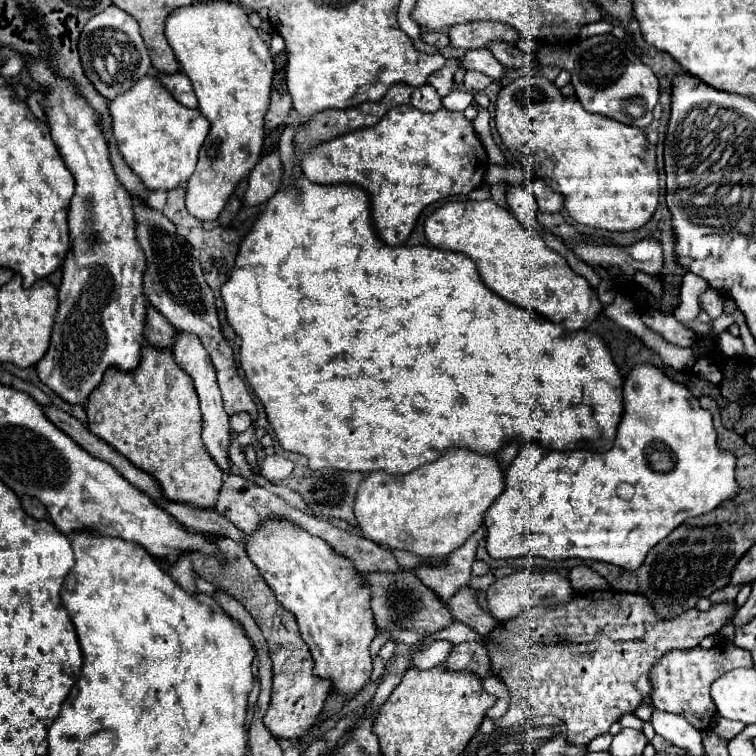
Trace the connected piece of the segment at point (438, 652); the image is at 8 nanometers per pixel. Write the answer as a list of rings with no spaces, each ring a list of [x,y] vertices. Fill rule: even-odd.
[[[432,641],[430,645],[422,647],[420,651],[414,653],[412,661],[408,663],[406,669],[432,669],[438,667],[446,661],[448,653],[452,649],[450,641]]]

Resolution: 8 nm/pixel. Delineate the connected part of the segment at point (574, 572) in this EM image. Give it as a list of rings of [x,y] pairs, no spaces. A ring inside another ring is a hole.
[[[576,565],[576,567],[572,567],[568,579],[570,579],[570,585],[576,591],[580,591],[580,593],[594,591],[594,589],[608,589],[608,583],[604,583],[602,575],[592,571],[588,565]]]

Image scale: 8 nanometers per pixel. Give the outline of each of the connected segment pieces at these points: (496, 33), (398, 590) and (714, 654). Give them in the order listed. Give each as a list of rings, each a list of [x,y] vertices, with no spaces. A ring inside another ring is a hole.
[[[476,21],[476,23],[450,27],[448,37],[450,37],[450,45],[458,49],[484,49],[492,41],[516,43],[520,39],[520,35],[512,31],[512,27],[492,21]]]
[[[398,571],[398,575],[362,575],[362,581],[370,587],[370,607],[374,611],[374,623],[378,629],[388,629],[394,641],[414,645],[426,635],[438,633],[454,623],[454,617],[446,609],[446,603],[436,599],[432,591],[420,583],[420,579],[410,571]]]
[[[720,641],[712,649],[694,647],[692,651],[670,651],[664,655],[664,661],[660,661],[652,669],[652,705],[660,711],[682,715],[694,729],[706,731],[710,729],[710,723],[714,721],[716,707],[710,699],[710,685],[722,677],[724,673],[736,669],[736,667],[752,667],[752,657],[748,651],[736,647],[732,641]]]

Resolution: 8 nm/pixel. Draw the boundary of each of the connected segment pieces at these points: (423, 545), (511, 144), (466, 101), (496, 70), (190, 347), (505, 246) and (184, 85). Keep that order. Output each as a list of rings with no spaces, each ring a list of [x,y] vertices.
[[[448,449],[430,465],[422,465],[406,475],[388,475],[382,471],[370,473],[358,487],[354,499],[354,515],[364,539],[390,549],[406,549],[422,557],[446,557],[462,547],[466,539],[482,525],[484,513],[504,491],[504,473],[494,457],[476,455],[464,449]]]
[[[520,77],[500,89],[496,129],[514,159],[566,197],[564,207],[576,223],[602,231],[636,231],[654,215],[658,207],[656,147],[648,143],[642,129],[584,111],[576,97],[564,97],[560,89],[544,77]]]
[[[464,89],[450,91],[446,97],[442,97],[442,107],[448,109],[448,111],[464,111],[472,103],[474,103],[472,93],[470,91],[464,91]]]
[[[484,49],[484,51],[466,51],[460,59],[460,67],[462,69],[474,69],[474,71],[482,71],[482,73],[486,73],[488,77],[492,77],[492,79],[498,79],[498,77],[502,77],[502,73],[506,71],[496,59],[494,59],[494,55],[488,51],[488,49]]]
[[[178,335],[176,343],[174,343],[174,359],[176,363],[192,377],[196,393],[200,397],[200,409],[202,409],[202,441],[204,447],[208,451],[208,455],[214,459],[214,463],[222,469],[222,473],[230,473],[230,459],[228,459],[228,447],[230,447],[230,423],[228,423],[228,415],[222,407],[222,397],[220,397],[220,389],[216,383],[216,373],[212,367],[212,361],[208,359],[208,353],[204,351],[200,339],[196,339],[196,335]]]
[[[492,199],[450,201],[426,219],[424,231],[432,247],[460,251],[476,261],[482,281],[496,295],[532,309],[568,331],[582,329],[602,311],[592,285],[572,271],[560,253],[546,245],[542,233],[524,227],[508,209],[496,205]]]
[[[178,71],[178,73],[172,73],[172,75],[158,75],[158,79],[162,81],[162,85],[172,93],[172,97],[182,103],[184,107],[190,107],[190,109],[196,109],[198,107],[198,101],[196,101],[196,95],[194,95],[194,89],[192,89],[192,83],[190,79]]]

